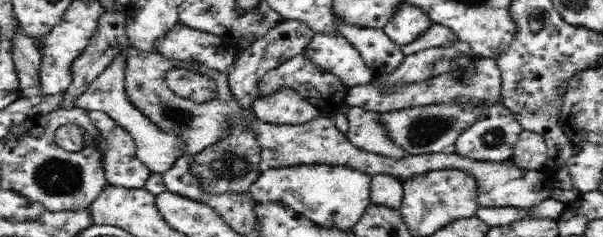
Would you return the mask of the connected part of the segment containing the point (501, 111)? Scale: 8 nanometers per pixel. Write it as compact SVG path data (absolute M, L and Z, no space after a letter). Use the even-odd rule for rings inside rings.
M503 103L493 106L453 147L460 158L477 162L505 162L514 156L521 128Z

